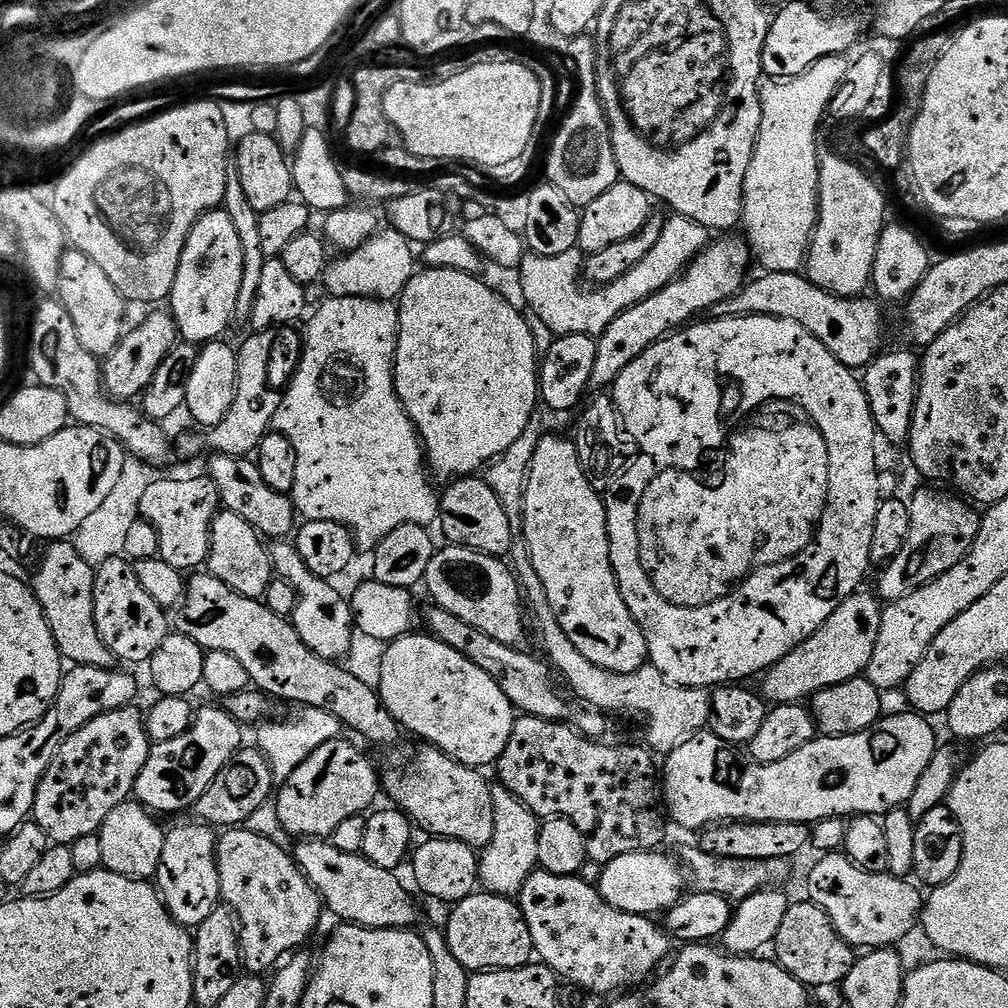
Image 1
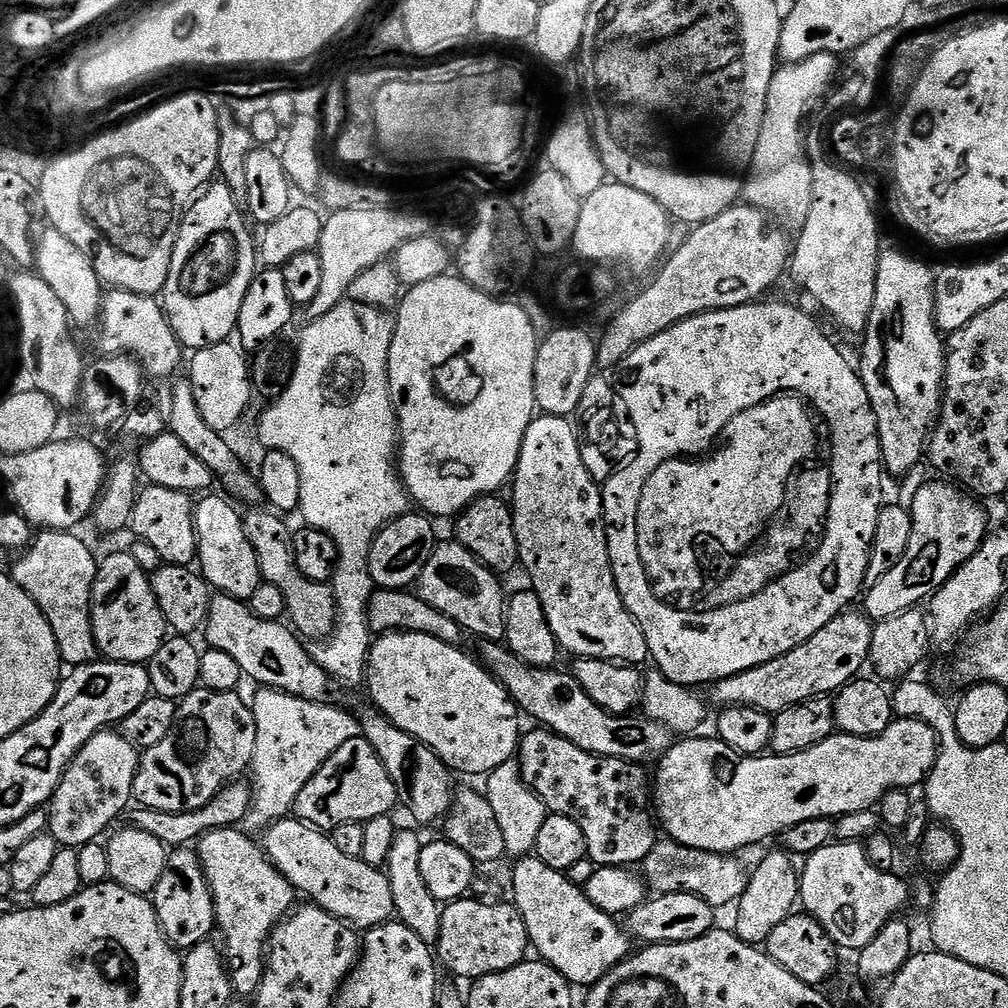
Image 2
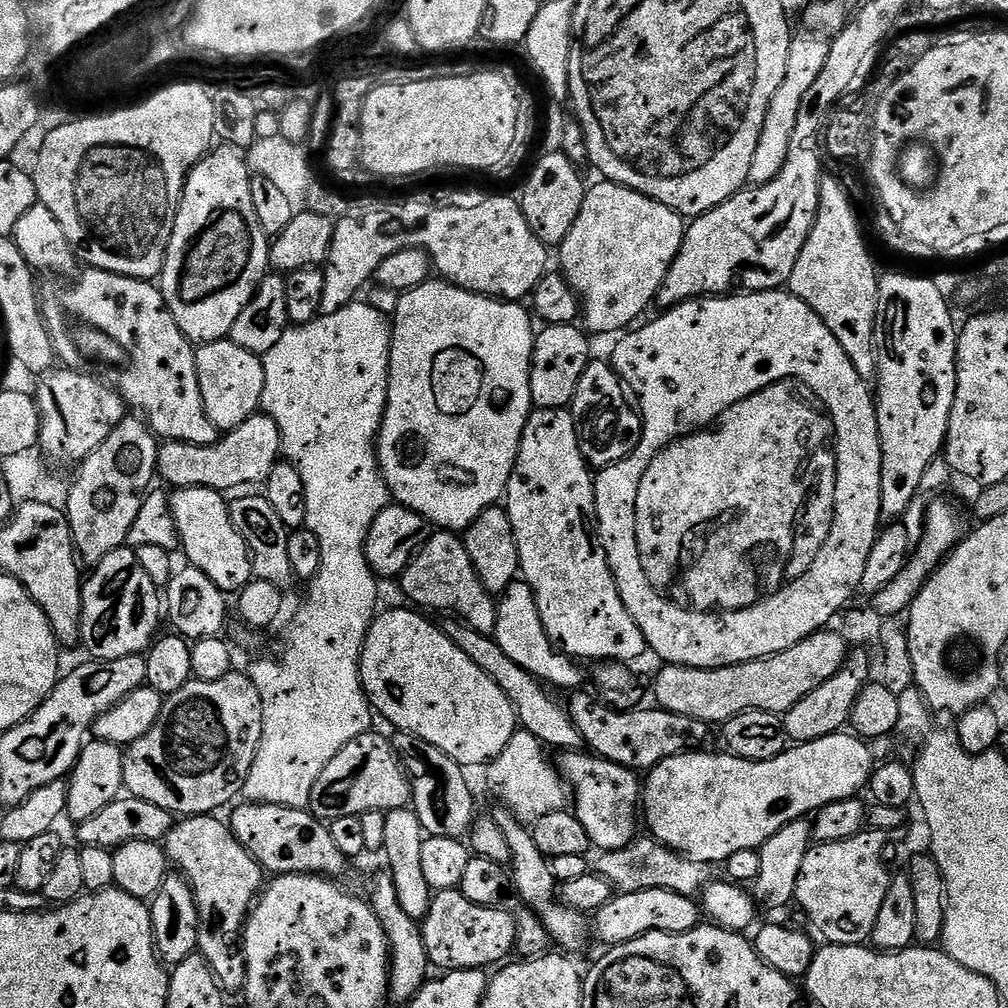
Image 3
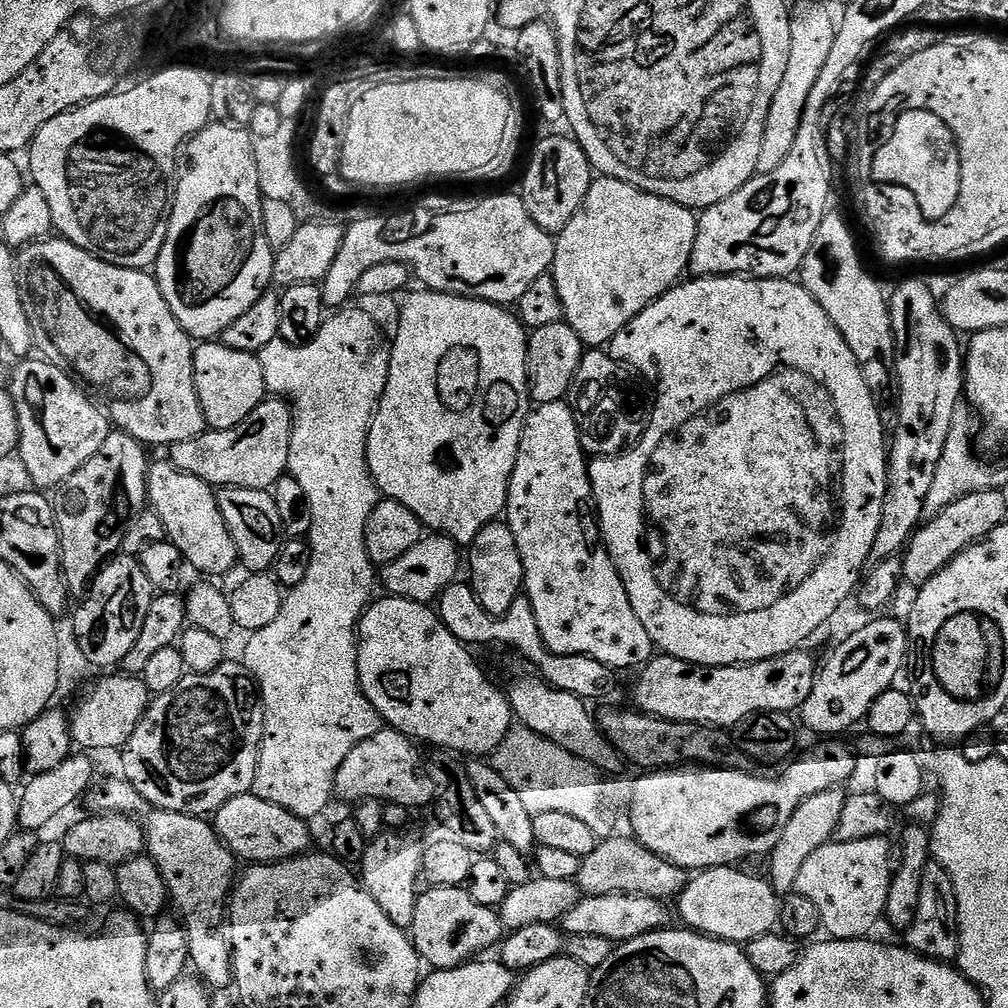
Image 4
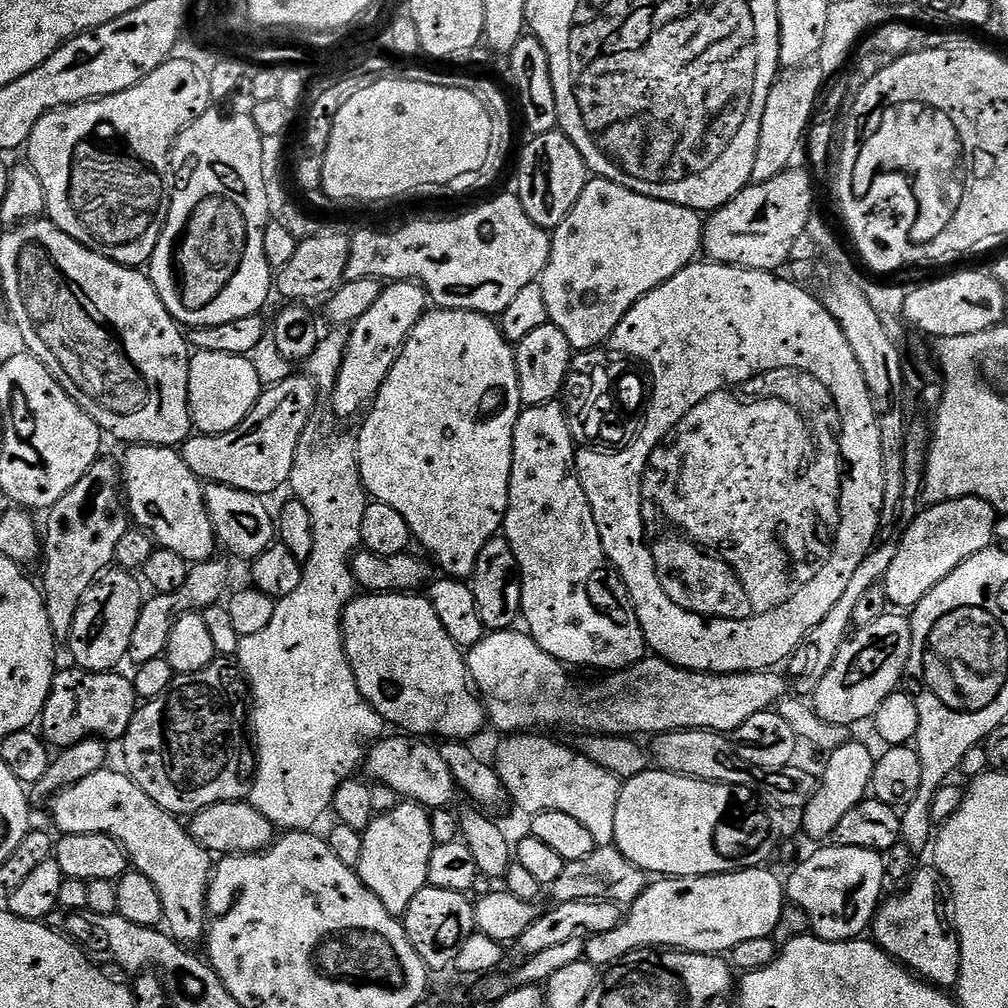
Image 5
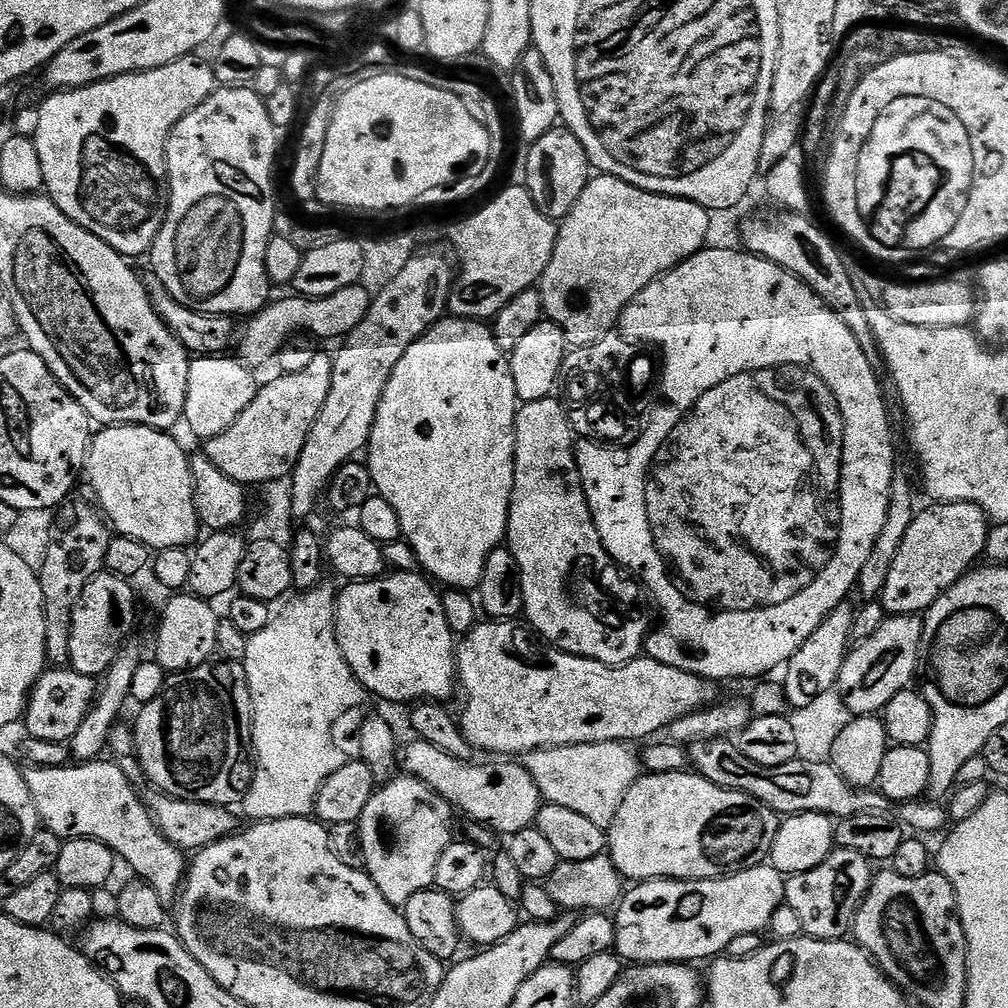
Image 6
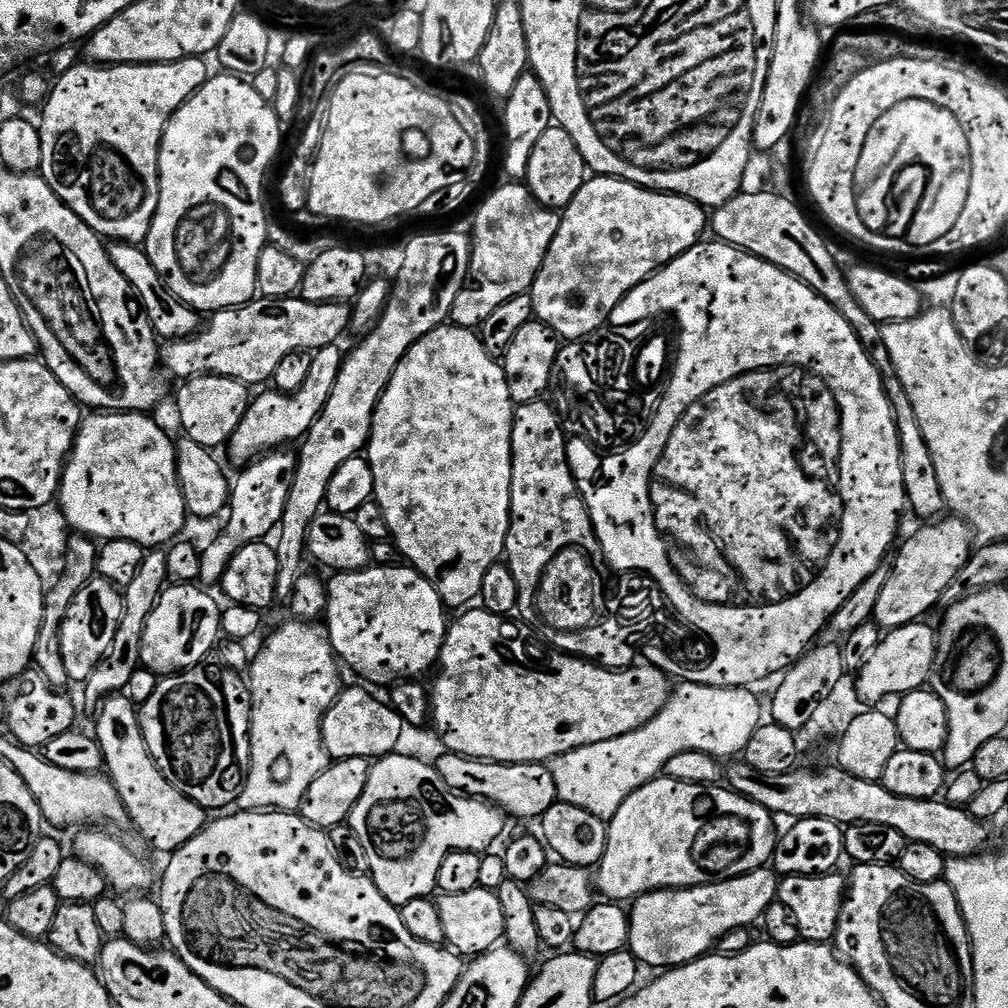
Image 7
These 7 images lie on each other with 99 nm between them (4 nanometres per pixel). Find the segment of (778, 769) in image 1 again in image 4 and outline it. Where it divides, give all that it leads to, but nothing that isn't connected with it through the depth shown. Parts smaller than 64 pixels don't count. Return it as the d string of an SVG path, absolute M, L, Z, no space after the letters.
M820 742L813 752L797 755L777 780L761 774L735 772L732 768L707 766L649 771L641 775L644 777L632 788L632 805L628 808L628 816L632 819L631 835L646 846L646 850L689 870L736 866L740 864L739 860L748 860L751 856L767 857L774 846L778 846L778 838L782 838L786 822L790 822L794 810L798 810L806 798L831 788L840 788L851 778L856 760L846 745L836 743L840 742Z

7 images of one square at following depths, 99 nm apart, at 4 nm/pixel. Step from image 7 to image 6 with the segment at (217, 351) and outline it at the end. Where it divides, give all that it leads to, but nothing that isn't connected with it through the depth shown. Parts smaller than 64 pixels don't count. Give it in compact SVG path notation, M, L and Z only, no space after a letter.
M359 283L346 286L346 290L338 290L338 294L329 296L305 298L299 294L292 294L289 300L273 299L261 312L255 313L245 323L249 324L245 326L244 337L240 340L239 359L249 366L264 364L267 360L269 363L281 347L297 334L307 334L317 341L318 339L339 341L353 332L358 322L362 322L362 318L366 318L372 305L372 298L373 295Z

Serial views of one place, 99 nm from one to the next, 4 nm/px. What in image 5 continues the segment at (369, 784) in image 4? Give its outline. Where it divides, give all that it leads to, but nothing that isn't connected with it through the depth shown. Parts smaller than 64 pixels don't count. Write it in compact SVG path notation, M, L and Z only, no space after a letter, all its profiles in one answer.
M411 734L385 735L367 749L366 768L373 781L386 784L405 801L435 810L444 808L458 795L456 780L450 774L450 766L442 762L442 754L435 743Z

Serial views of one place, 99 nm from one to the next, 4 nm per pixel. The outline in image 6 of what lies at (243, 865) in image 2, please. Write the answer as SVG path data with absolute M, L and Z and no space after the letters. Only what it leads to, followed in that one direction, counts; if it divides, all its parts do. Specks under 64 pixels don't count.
M101 758L87 762L72 762L62 768L29 767L24 772L24 781L30 790L30 798L34 798L34 806L40 815L41 825L58 834L62 841L90 838L102 842L111 852L115 852L123 863L125 860L136 871L135 875L139 879L146 881L156 891L165 906L175 905L184 887L185 853L164 837L151 812L148 811L145 797L143 795L140 797L136 793L137 785L124 773L119 763L111 762L116 763L111 759Z

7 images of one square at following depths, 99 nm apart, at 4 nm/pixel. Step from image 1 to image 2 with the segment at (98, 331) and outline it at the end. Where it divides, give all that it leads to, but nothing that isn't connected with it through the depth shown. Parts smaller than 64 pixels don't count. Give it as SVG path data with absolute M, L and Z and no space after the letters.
M49 227L48 232L39 233L36 240L36 263L35 271L58 294L59 300L64 303L68 311L68 318L73 325L88 324L97 319L100 305L104 302L106 295L105 285L98 278L90 258L66 238L58 229Z

